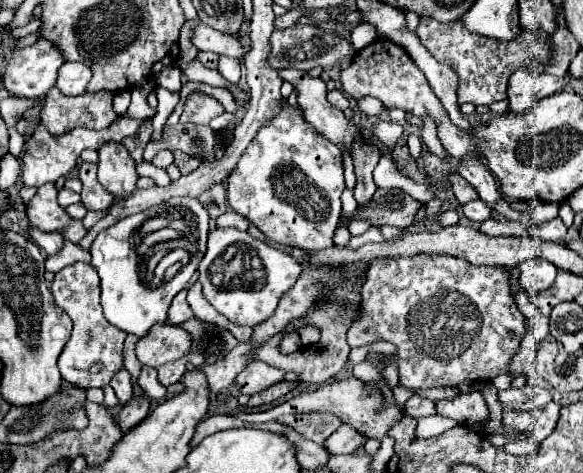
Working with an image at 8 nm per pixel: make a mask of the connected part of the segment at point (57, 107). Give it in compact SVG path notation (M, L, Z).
M52 87L46 97L40 111L42 125L50 131L50 135L66 135L76 127L88 127L88 129L108 129L112 123L116 123L118 113L112 109L112 93L98 91L98 93L84 93L76 97L62 95L56 87Z

